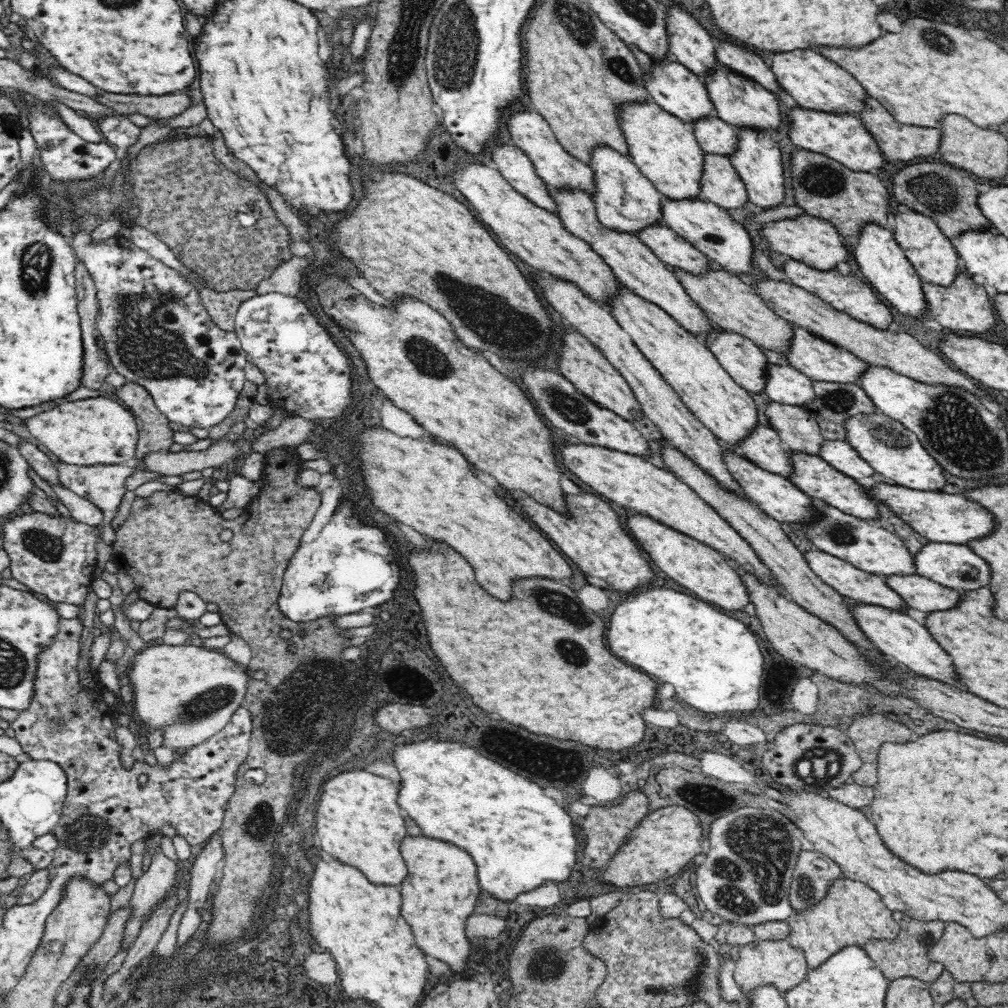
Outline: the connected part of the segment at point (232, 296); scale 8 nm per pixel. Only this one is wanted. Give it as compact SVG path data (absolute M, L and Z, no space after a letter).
M189 280L199 292L199 299L211 316L212 322L225 332L233 332L234 318L240 304L250 297L258 295L255 290L229 290L218 292L211 288L204 287L196 280Z

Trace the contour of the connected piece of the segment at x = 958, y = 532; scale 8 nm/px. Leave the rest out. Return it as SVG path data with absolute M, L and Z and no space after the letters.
M861 481L863 490L876 503L885 504L900 520L912 527L920 536L935 543L966 545L970 541L988 536L995 527L993 514L981 504L968 500L963 495L944 491L919 491L912 488Z

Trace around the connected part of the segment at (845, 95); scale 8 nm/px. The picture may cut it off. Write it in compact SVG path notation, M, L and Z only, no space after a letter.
M801 48L790 52L768 52L767 57L772 60L769 68L775 74L775 79L781 86L781 90L788 92L803 109L856 115L863 109L865 100L870 97L865 88L849 72L846 72L846 69L827 59L814 48Z

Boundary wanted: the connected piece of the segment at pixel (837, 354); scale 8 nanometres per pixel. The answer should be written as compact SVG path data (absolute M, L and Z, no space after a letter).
M794 327L793 334L790 350L785 354L788 364L809 376L812 381L850 383L859 386L859 378L870 364L844 348L815 337L804 328Z

